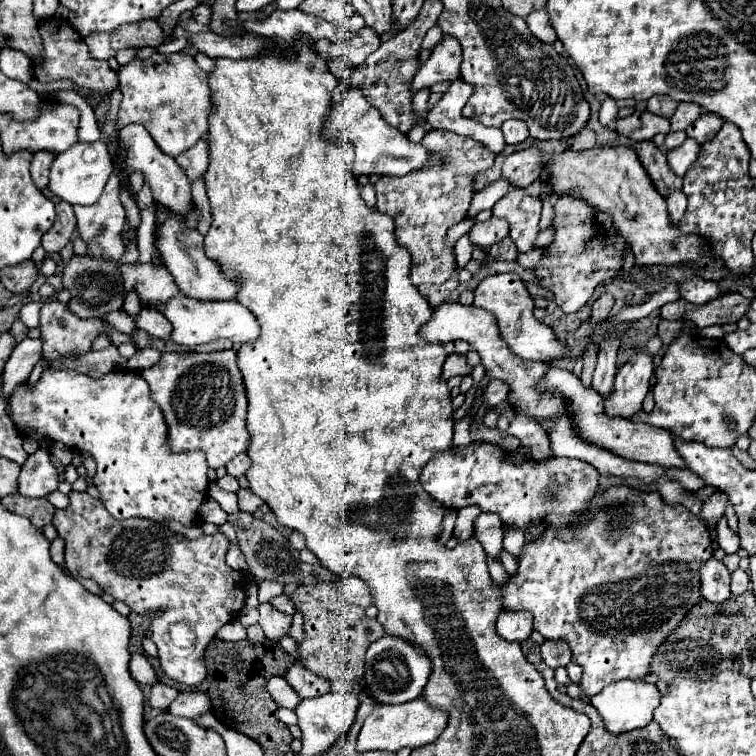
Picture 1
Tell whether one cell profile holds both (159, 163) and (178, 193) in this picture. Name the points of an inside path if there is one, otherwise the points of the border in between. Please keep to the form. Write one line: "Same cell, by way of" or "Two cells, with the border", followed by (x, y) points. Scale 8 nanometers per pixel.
Same cell, by way of (183, 188)

